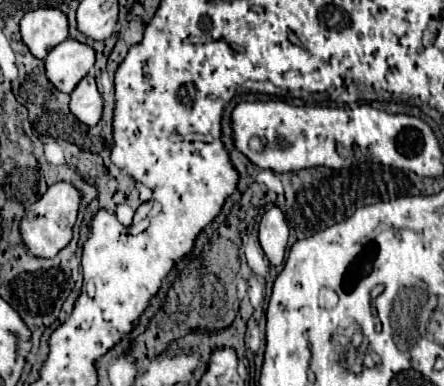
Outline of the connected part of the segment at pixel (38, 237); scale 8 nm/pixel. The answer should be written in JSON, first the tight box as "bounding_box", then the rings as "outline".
{"bounding_box":[19,182,79,258],"outline":[[[57,182],[47,188],[47,192],[33,202],[29,208],[25,208],[25,214],[19,222],[19,234],[23,240],[23,246],[31,256],[39,258],[55,258],[57,252],[71,240],[73,236],[73,224],[77,220],[77,206],[79,206],[79,192],[67,184],[67,182]]]}

